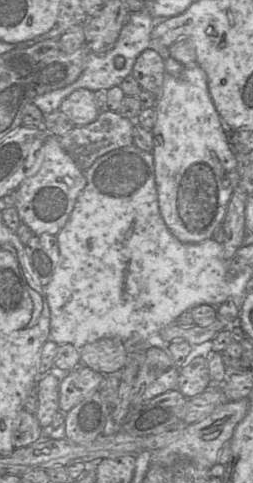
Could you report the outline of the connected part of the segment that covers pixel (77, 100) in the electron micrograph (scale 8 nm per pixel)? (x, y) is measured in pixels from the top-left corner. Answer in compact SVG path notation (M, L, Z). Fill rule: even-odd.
M79 88L67 96L58 110L62 111L75 126L84 126L93 122L99 115L94 100L94 92Z

